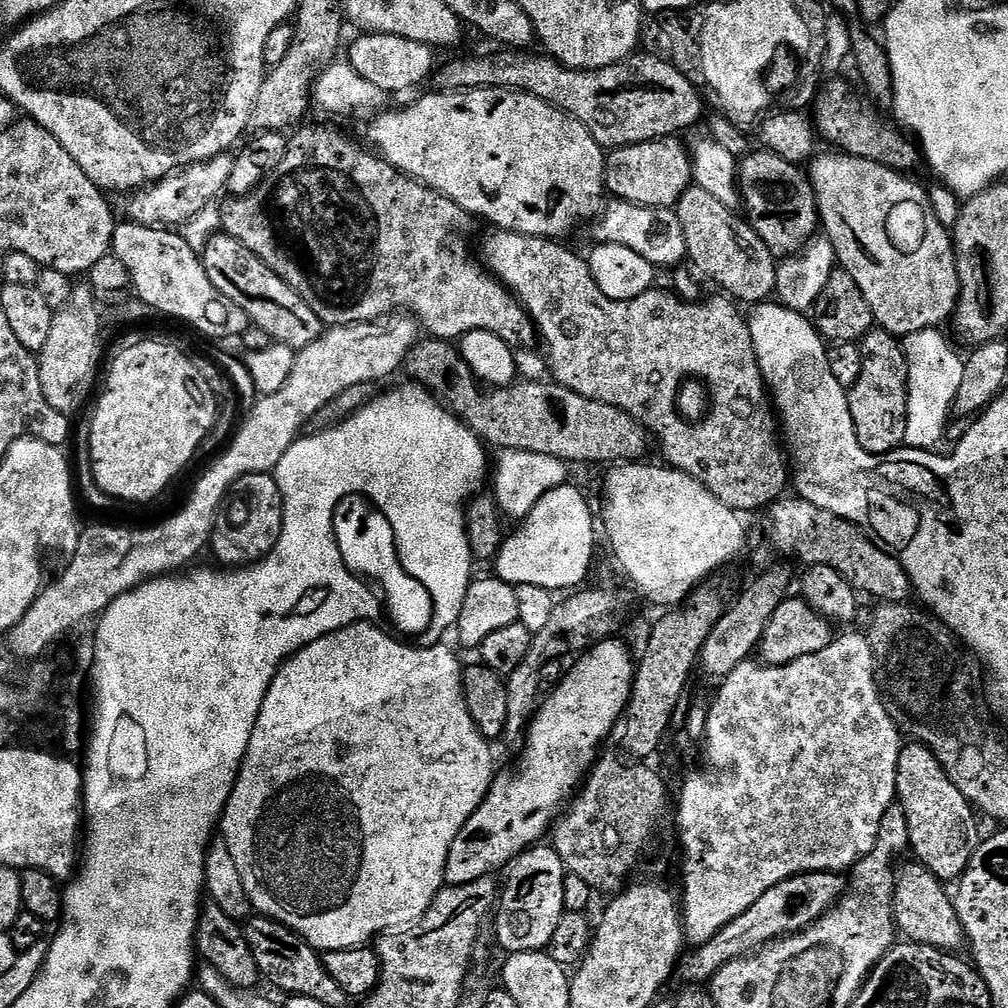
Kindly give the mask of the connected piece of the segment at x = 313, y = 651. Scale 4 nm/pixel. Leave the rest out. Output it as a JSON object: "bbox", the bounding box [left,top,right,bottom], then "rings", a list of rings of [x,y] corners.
{"bbox":[218,622,494,954],"rings":[[[357,622],[349,624],[346,628],[339,628],[337,632],[320,636],[314,642],[307,644],[305,648],[298,649],[293,656],[289,656],[280,665],[271,686],[268,688],[268,693],[264,695],[260,712],[256,716],[256,725],[253,726],[252,733],[250,734],[250,742],[244,755],[244,761],[240,764],[240,771],[237,772],[236,780],[232,784],[232,793],[226,802],[224,811],[220,813],[218,821],[219,835],[220,832],[224,835],[222,837],[223,846],[230,854],[230,858],[234,860],[234,867],[238,870],[238,878],[242,880],[242,890],[246,892],[246,898],[248,899],[251,911],[265,916],[274,922],[278,922],[282,926],[286,926],[292,932],[296,932],[310,947],[315,948],[321,954],[330,951],[359,949],[361,946],[369,943],[367,940],[371,936],[376,938],[381,934],[391,933],[393,930],[403,930],[424,917],[434,902],[434,898],[441,888],[445,887],[444,867],[446,866],[446,858],[448,857],[450,846],[458,834],[458,830],[462,830],[462,826],[472,817],[474,810],[478,808],[485,796],[487,796],[488,789],[491,788],[494,779],[492,752],[488,749],[491,748],[489,741],[480,735],[464,706],[462,664],[456,661],[455,654],[450,649],[444,648],[445,646],[413,646],[411,643],[401,642],[395,635],[389,634],[387,636],[382,629],[375,628],[372,624],[375,623]]]}

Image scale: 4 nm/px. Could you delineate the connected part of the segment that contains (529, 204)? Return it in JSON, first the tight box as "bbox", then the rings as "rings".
{"bbox":[382,88,606,241],"rings":[[[469,88],[467,92],[429,91],[427,95],[421,100],[414,101],[409,108],[388,110],[388,152],[382,159],[397,172],[403,172],[404,175],[419,180],[425,188],[431,188],[437,197],[445,201],[446,199],[453,200],[462,211],[469,212],[472,216],[481,216],[482,219],[497,224],[494,226],[501,232],[513,232],[551,241],[566,235],[568,227],[579,218],[580,211],[584,208],[584,196],[580,193],[580,180],[599,181],[606,167],[605,149],[596,143],[596,139],[571,116],[552,107],[545,100],[529,95],[528,92],[514,92],[506,88]]]}

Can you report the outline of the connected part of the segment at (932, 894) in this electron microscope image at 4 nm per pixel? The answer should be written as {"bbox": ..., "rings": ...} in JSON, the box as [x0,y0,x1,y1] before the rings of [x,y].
{"bbox":[892,862,965,953],"rings":[[[911,862],[895,869],[896,888],[892,891],[892,914],[895,927],[901,937],[914,944],[940,949],[941,952],[955,953],[956,944],[965,943],[960,920],[956,917],[956,906],[951,895],[944,893],[945,885],[936,879],[923,864]]]}

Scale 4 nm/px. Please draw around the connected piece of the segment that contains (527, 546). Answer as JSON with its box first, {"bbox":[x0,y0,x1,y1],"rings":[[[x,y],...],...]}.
{"bbox":[494,483,596,594],"rings":[[[561,483],[527,509],[524,525],[501,543],[494,557],[495,575],[510,585],[525,584],[558,594],[563,588],[583,585],[592,568],[592,547],[596,532],[584,496],[576,488]]]}

